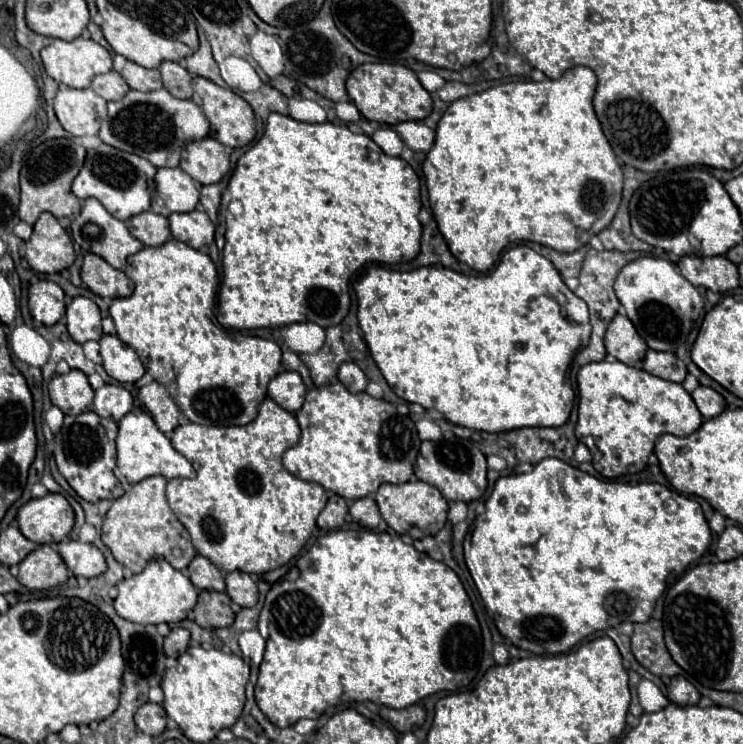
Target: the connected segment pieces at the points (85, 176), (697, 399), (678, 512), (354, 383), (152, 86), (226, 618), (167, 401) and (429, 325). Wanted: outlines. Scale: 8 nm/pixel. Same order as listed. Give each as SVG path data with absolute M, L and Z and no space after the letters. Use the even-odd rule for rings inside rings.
M100 143L96 149L90 149L86 153L84 167L72 183L72 193L78 199L88 199L88 197L98 199L110 215L126 221L150 209L150 193L148 193L148 181L146 181L148 173L152 173L152 165L146 159Z
M696 387L694 393L692 393L692 399L698 407L698 411L702 413L704 419L710 419L710 417L716 417L718 413L722 413L726 409L726 401L720 393L716 393L714 389L710 387Z
M548 457L548 459L542 459L538 465L534 465L534 469L530 473L504 475L496 481L494 491L486 501L486 511L478 517L476 525L472 527L470 543L464 549L464 559L466 559L468 571L470 571L475 585L480 591L484 607L490 613L490 617L494 619L498 631L506 639L510 639L510 643L514 643L516 647L520 647L524 651L532 651L536 655L560 655L560 653L570 651L574 645L578 645L582 639L586 639L594 631L618 627L622 621L630 621L630 623L648 621L652 615L654 603L662 595L662 591L676 577L684 575L684 571L706 553L710 539L712 539L712 533L710 533L710 527L704 519L704 513L702 513L702 507L698 505L698 501L688 499L688 497L680 495L678 491L672 491L660 483L624 483L599 479L580 471L580 469L570 467L568 463L564 463L560 459Z
M342 363L338 369L338 379L342 381L342 385L352 391L352 393L360 393L366 389L368 379L362 373L362 369L356 363Z
M126 61L122 75L124 75L126 83L130 85L130 89L136 89L136 91L156 91L162 87L158 69L146 69L132 61Z
M204 591L194 607L194 621L206 629L230 627L234 623L234 611L226 593Z
M152 381L144 387L140 387L138 399L146 407L146 411L152 415L152 419L156 421L160 431L164 431L164 433L174 431L174 427L178 425L178 419L180 419L180 409L174 403L174 399L168 395L164 385Z
M516 245L504 251L498 267L488 275L462 275L446 267L418 267L412 271L396 271L385 267L372 267L368 273L354 285L354 293L358 297L358 323L364 333L364 341L370 349L372 359L376 361L378 369L382 371L384 379L392 387L392 391L410 403L420 403L424 409L436 409L440 411L450 423L476 429L476 431L488 431L488 433L502 433L502 431L514 431L522 427L560 427L568 421L572 405L574 405L574 391L570 383L564 383L568 365L572 363L574 355L588 345L590 339L590 319L588 319L588 307L586 303L576 297L562 281L560 273L552 267L548 259L538 255L526 245ZM530 305L538 305L538 309L530 309Z

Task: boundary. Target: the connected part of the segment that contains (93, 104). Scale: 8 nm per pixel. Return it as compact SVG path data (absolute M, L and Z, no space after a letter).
M91 83L90 87L84 89L72 89L59 84L58 93L54 97L56 117L72 137L96 135L102 121L106 119L106 101L92 91Z

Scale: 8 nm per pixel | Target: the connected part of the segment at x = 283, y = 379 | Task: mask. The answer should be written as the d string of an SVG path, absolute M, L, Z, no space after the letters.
M282 371L268 385L268 397L290 413L300 411L306 395L306 385L296 371Z

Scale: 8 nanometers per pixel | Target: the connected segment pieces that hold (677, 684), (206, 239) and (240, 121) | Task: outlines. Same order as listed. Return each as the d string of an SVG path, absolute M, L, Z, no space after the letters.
M672 677L672 683L668 687L668 699L676 705L696 705L700 701L700 693L684 677Z
M190 211L190 213L172 213L168 217L170 231L174 239L180 239L182 243L188 243L190 247L204 247L214 241L214 225L202 211Z
M194 77L192 85L194 85L192 101L196 105L200 105L204 115L208 117L208 121L210 121L210 137L212 139L224 143L226 147L244 147L254 139L254 135L256 135L254 111L240 95L236 95L228 87L226 89L218 87L216 83L212 83L210 79L204 79L204 77Z

